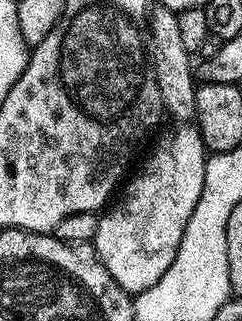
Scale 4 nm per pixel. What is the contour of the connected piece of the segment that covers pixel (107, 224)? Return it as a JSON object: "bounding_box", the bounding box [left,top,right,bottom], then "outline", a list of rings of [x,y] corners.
{"bounding_box":[92,126,208,293],"outline":[[[195,126],[175,127],[178,128],[155,145],[138,175],[129,176],[126,192],[125,187],[121,192],[122,200],[99,218],[92,240],[100,261],[116,285],[131,293],[156,285],[156,281],[168,273],[168,265],[176,261],[188,217],[192,217],[192,209],[196,209],[196,201],[200,201],[200,189],[204,189],[208,152],[202,137]]]}

